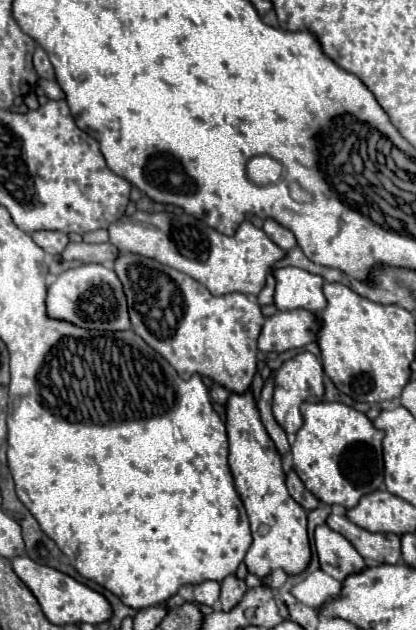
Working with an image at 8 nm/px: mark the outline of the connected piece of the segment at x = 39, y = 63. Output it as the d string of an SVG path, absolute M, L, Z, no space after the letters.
M38 47L36 53L34 53L34 67L38 71L38 77L42 77L42 79L54 79L54 67L52 67L46 51L42 51L42 47Z

